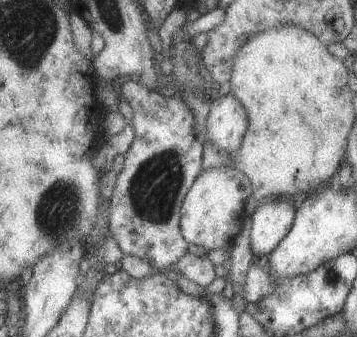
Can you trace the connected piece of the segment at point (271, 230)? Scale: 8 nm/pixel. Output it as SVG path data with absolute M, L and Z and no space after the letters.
M289 198L273 199L254 213L252 246L261 262L284 242L296 222L297 209Z

